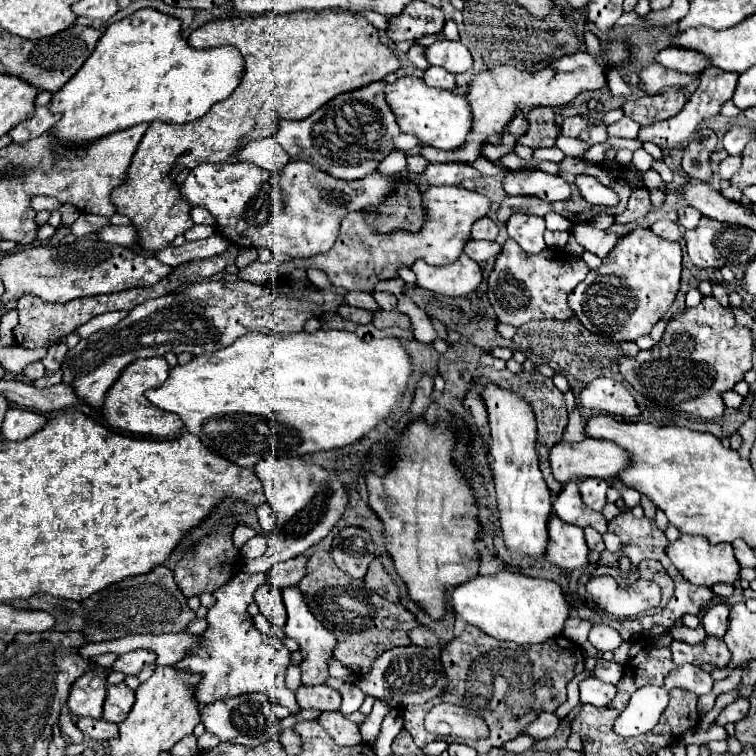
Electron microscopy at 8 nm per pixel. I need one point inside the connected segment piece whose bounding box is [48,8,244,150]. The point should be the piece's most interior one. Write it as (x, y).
(141, 71)

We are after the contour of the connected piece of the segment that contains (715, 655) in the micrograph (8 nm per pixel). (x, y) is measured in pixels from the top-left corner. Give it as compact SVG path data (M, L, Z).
M706 636L706 640L700 644L684 644L674 640L670 650L676 664L690 662L708 672L714 668L724 668L732 658L732 654L728 652L728 646L718 636Z

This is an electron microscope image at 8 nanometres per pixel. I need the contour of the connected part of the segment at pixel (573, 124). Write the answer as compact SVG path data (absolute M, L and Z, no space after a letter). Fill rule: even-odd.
M572 116L562 122L562 134L572 138L578 138L586 128L588 128L588 120L584 120L582 116Z

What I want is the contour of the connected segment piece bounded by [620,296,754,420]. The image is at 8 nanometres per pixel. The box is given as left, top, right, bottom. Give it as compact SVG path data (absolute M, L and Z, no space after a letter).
M704 296L696 308L686 308L684 314L674 316L668 322L664 340L660 340L660 344L656 344L650 350L640 350L636 358L624 356L620 360L620 374L636 392L656 402L658 406L682 410L708 420L708 418L718 418L724 412L720 410L720 392L732 390L734 384L744 378L744 372L752 368L752 348L754 340L750 330L734 322L730 308L720 306L720 302L714 296Z

